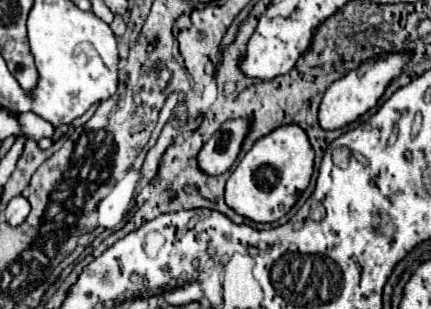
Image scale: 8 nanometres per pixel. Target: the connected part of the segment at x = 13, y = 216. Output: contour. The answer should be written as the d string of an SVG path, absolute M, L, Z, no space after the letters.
M15 196L9 204L7 204L7 222L11 226L19 226L21 222L25 222L25 218L31 212L31 204L27 198L23 196Z

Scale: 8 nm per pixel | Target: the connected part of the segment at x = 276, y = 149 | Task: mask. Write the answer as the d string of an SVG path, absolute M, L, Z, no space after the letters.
M297 124L279 126L271 134L257 140L231 172L225 186L225 202L237 214L253 222L275 222L293 208L301 192L309 186L313 174L313 158L315 152L303 128Z

